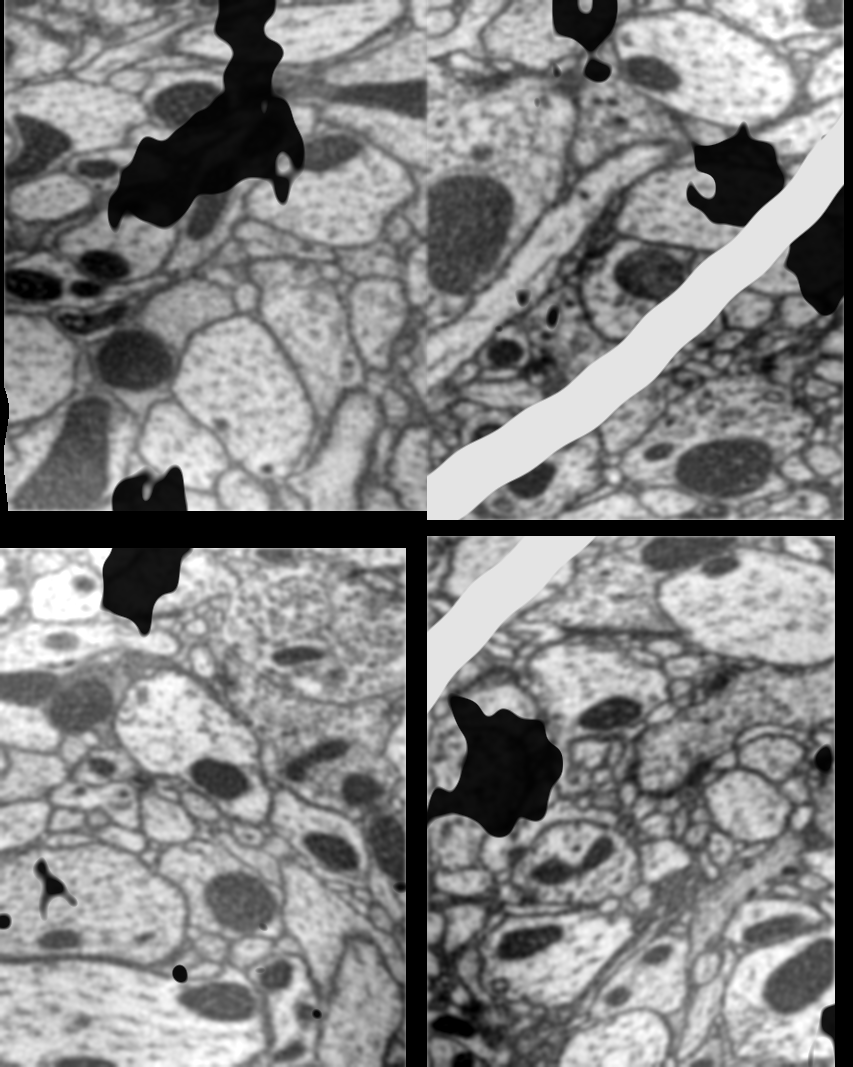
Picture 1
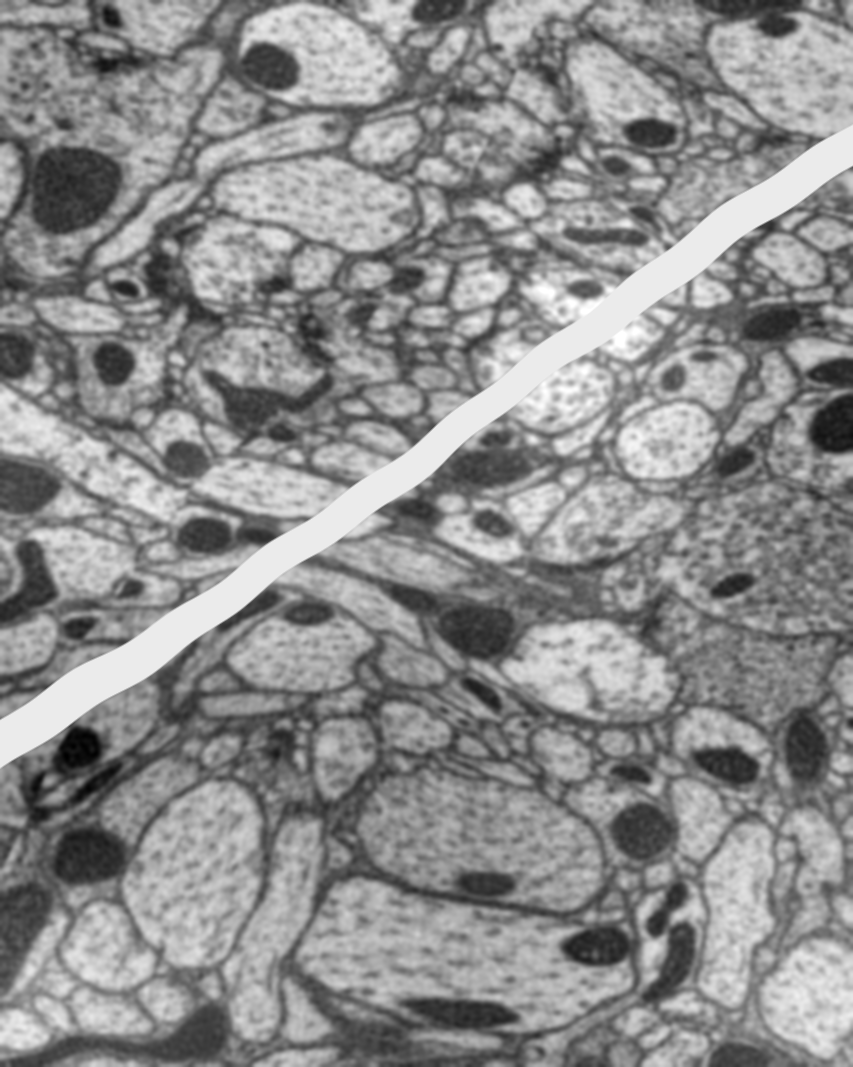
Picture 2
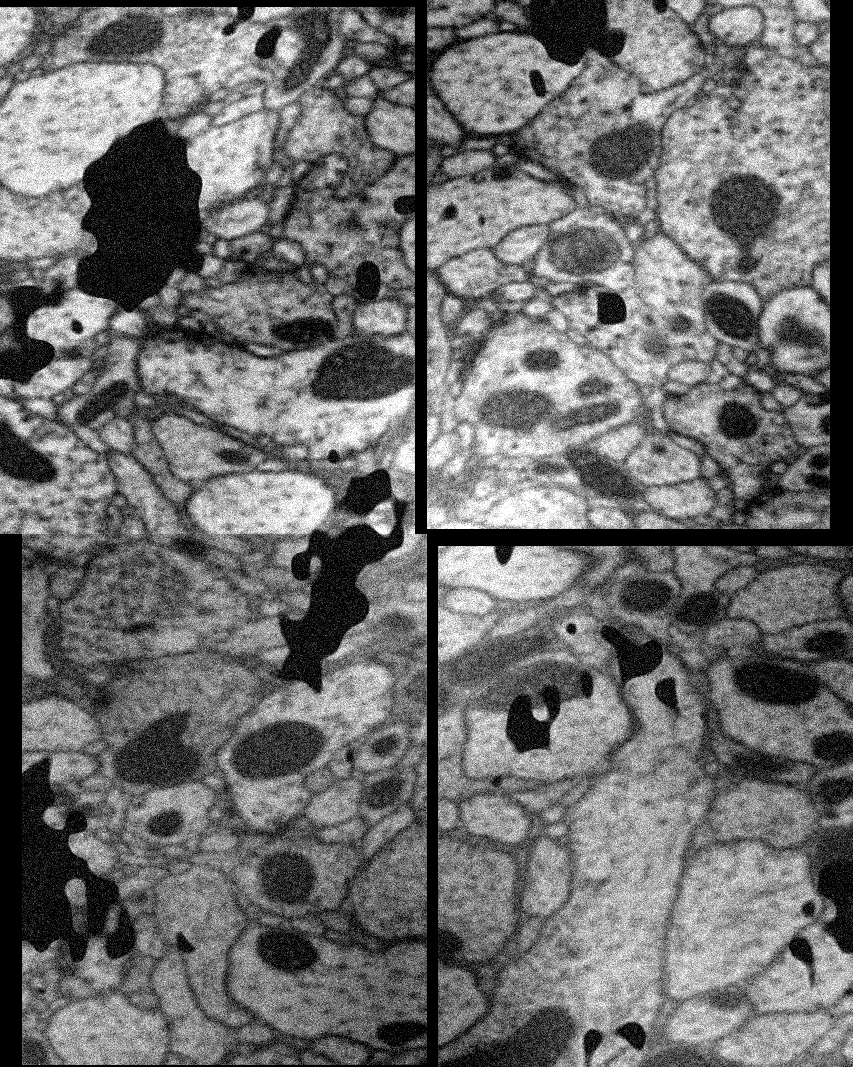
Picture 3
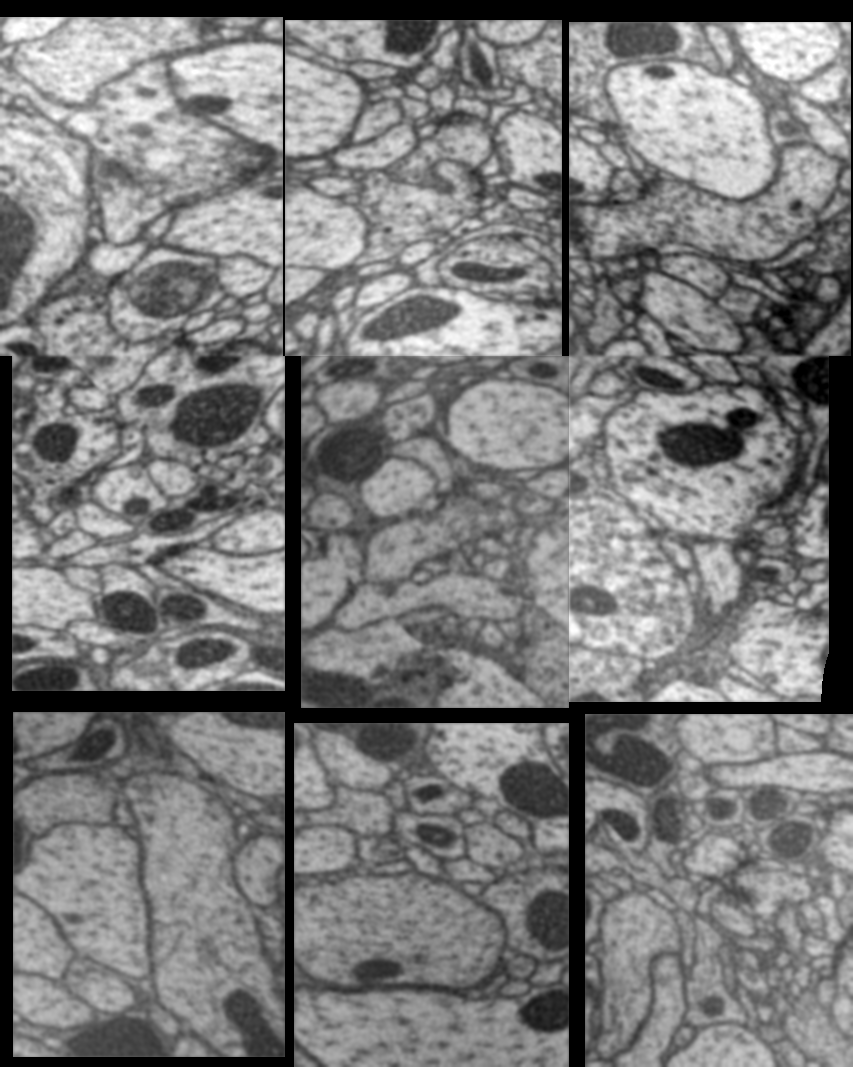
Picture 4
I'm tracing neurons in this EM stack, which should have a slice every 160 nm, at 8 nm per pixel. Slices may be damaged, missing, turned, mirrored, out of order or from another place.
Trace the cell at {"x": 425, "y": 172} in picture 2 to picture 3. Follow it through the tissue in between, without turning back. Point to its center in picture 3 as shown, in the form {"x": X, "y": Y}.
{"x": 466, "y": 163}

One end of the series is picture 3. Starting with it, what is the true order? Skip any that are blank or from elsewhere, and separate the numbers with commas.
3, 4, 1, 2

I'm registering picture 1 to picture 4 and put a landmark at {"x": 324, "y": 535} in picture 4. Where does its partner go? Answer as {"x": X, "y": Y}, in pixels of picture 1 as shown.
{"x": 53, "y": 584}

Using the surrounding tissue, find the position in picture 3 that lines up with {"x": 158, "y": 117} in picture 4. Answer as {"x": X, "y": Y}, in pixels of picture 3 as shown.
{"x": 592, "y": 98}

